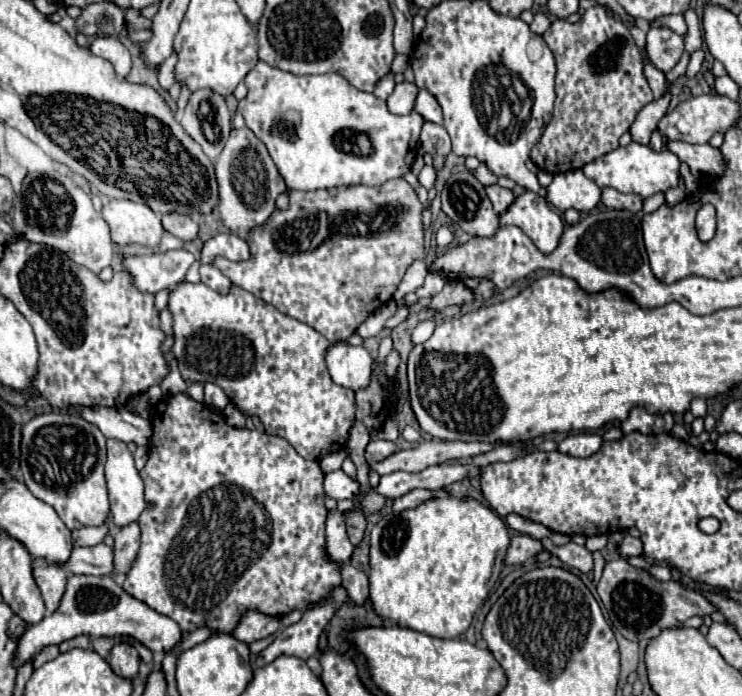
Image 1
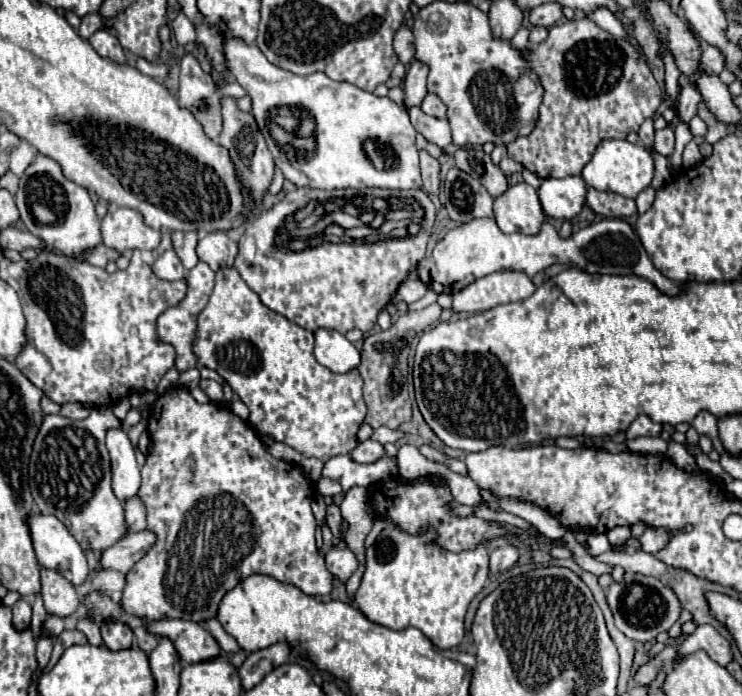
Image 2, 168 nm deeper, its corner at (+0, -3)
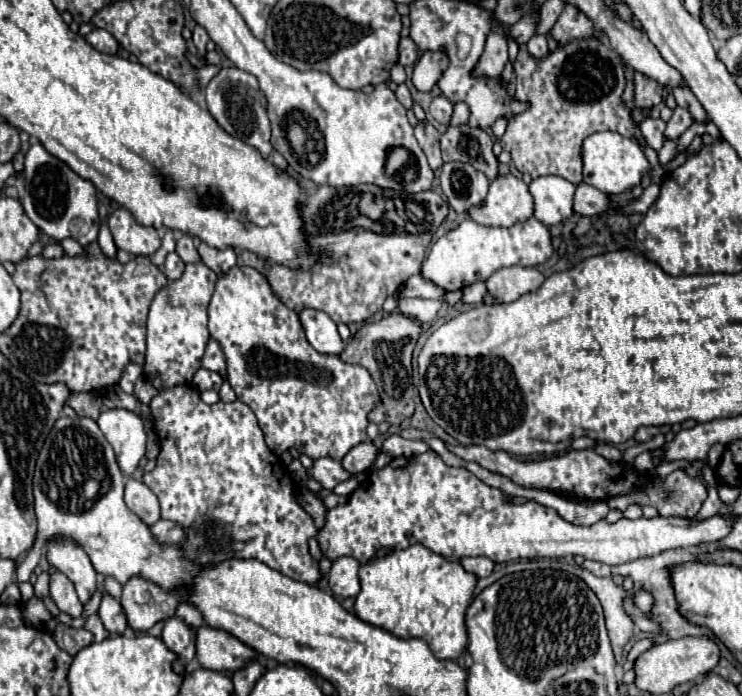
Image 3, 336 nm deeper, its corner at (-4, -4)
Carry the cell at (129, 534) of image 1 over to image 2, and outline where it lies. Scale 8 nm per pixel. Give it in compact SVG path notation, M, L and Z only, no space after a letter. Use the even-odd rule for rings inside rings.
M131 496L131 500L125 502L125 520L127 520L129 532L139 532L139 530L147 528L145 508L143 508L143 502L139 500L139 496Z

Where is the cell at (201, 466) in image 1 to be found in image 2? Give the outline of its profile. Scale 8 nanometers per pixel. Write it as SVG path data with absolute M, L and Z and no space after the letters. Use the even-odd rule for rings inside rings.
M171 388L167 392L163 392L155 404L151 406L151 414L149 414L149 422L147 422L147 430L151 436L151 452L147 456L145 466L141 468L141 488L139 488L139 498L145 502L147 506L147 528L153 530L157 534L157 542L155 546L129 570L127 574L127 584L123 588L123 600L121 606L129 616L141 618L141 620L165 620L165 618L181 618L181 620L193 620L193 622L205 622L207 618L213 618L217 614L217 604L221 602L223 594L231 588L235 588L237 582L241 582L243 578L251 576L251 574L267 574L273 576L281 582L293 584L297 588L301 588L305 594L309 596L325 596L331 592L331 582L333 576L331 572L325 568L325 560L319 554L317 546L315 546L315 518L311 512L311 500L313 500L313 484L309 478L303 476L303 472L299 470L299 466L289 464L285 460L273 458L263 440L255 434L255 430L251 428L251 424L247 420L241 420L239 416L235 416L229 408L225 408L223 404L199 404L195 402L195 398L189 394L187 388Z

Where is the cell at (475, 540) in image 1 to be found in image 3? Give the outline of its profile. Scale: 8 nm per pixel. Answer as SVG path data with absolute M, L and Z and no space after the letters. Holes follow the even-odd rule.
M415 543L407 549L379 549L371 561L361 565L359 569L361 593L355 601L355 615L375 627L387 629L389 633L409 639L419 637L427 641L433 655L437 659L457 659L467 647L467 627L465 627L465 611L473 599L473 591L477 585L477 577L463 569L459 559L437 555L423 545Z

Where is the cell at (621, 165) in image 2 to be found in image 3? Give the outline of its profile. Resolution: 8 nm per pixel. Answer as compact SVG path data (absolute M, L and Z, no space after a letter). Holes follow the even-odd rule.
M605 131L605 133L593 133L583 143L583 183L597 187L603 193L609 195L621 195L629 189L641 185L643 175L647 175L651 169L645 153L637 145L635 139L621 137L619 133Z

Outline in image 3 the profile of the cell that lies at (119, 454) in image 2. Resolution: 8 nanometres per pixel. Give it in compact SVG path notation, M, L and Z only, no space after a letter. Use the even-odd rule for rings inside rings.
M107 409L97 419L99 429L111 443L121 473L133 477L139 469L139 461L145 455L145 429L141 417L125 409Z

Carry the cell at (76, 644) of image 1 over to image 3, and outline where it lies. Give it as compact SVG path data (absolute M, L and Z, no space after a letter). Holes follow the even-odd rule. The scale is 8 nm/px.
M59 623L53 631L53 639L55 643L59 645L59 649L67 651L69 655L75 655L79 649L87 647L93 643L93 635L87 631L87 629L73 629L73 627L67 627L63 623Z

